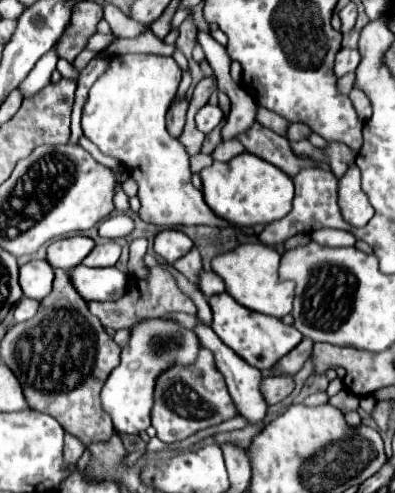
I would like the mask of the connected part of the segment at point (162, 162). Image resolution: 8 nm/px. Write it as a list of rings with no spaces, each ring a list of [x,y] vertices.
[[[119,55],[111,57],[111,65],[89,89],[83,107],[81,129],[105,155],[125,163],[131,177],[139,185],[141,209],[139,217],[157,227],[179,225],[211,225],[229,227],[217,217],[203,199],[203,193],[191,183],[189,155],[185,147],[165,129],[167,109],[177,93],[181,69],[173,57],[163,55]]]

